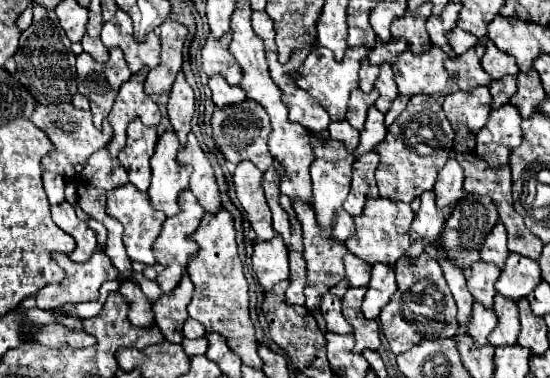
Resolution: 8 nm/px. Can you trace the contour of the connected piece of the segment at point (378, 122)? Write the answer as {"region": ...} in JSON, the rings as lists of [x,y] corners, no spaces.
{"region":[[[369,107],[369,115],[367,115],[367,121],[365,121],[365,127],[361,131],[361,141],[359,141],[359,147],[355,149],[355,157],[375,149],[375,143],[381,143],[383,135],[387,133],[387,127],[385,127],[385,115],[377,109],[377,107]]]}

